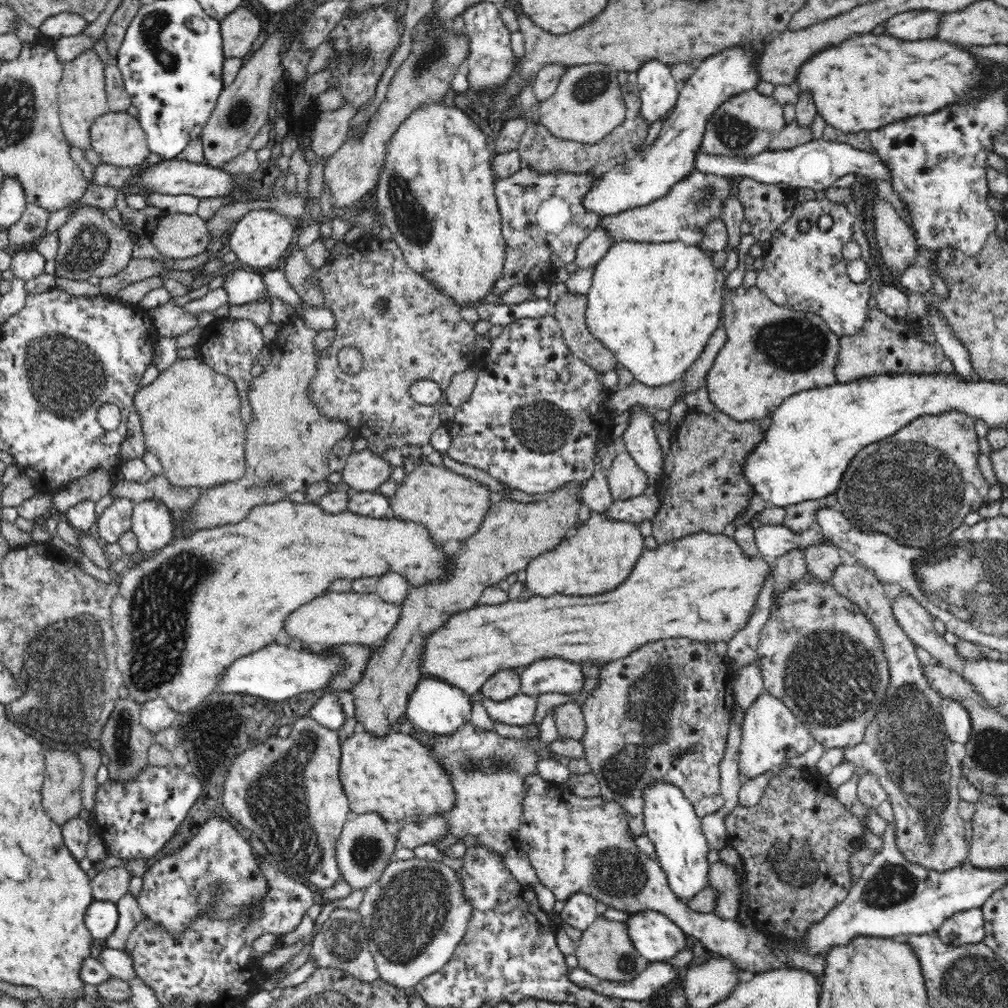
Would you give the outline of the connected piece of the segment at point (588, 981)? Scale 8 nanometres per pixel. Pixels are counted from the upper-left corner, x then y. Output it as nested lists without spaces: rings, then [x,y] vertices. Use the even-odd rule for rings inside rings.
[[[664,962],[650,963],[647,970],[642,971],[631,981],[614,982],[602,980],[580,968],[568,971],[568,979],[577,987],[590,989],[608,998],[621,1000],[650,1001],[650,996],[662,986],[670,984],[683,973]]]

